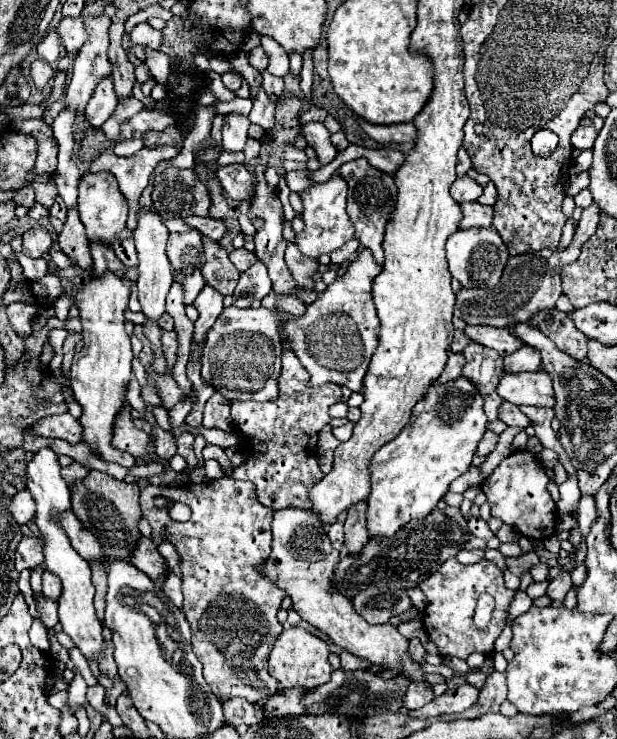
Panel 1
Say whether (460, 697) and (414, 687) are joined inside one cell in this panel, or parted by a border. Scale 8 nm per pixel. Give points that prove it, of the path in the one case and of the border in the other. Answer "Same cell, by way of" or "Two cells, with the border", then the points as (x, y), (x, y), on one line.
Two cells, with the border (406, 711), (423, 708), (425, 704), (428, 704), (429, 702), (431, 702), (431, 700), (434, 700), (436, 698)

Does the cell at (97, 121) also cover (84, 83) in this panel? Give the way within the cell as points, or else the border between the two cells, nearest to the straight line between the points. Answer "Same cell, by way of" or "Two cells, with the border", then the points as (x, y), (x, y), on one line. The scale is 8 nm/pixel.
Two cells, with the border (84, 122), (84, 111), (87, 102), (89, 102), (89, 100), (92, 98), (93, 92), (96, 90), (97, 84), (100, 84), (103, 78), (110, 77)

